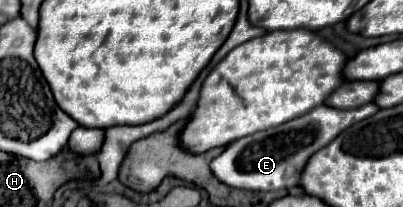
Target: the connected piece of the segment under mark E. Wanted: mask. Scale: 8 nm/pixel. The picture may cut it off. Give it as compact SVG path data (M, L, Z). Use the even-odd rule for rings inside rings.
M374 103L362 105L358 109L334 109L320 105L312 109L310 113L292 119L288 123L282 123L278 127L270 127L264 131L258 131L254 135L246 135L242 139L232 141L212 163L212 173L226 185L236 189L248 189L248 191L276 191L276 189L290 189L298 185L300 173L318 149L326 147L332 139L336 139L346 127L374 115L378 107Z

